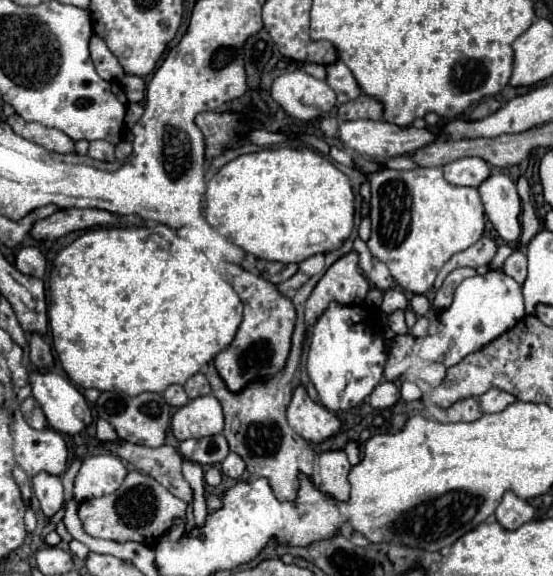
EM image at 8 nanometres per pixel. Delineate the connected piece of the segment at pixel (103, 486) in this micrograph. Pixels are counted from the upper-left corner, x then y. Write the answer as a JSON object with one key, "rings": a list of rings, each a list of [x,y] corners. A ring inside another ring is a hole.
{"rings":[[[97,454],[83,460],[75,478],[73,498],[77,502],[113,494],[127,476],[125,464],[113,454]]]}

